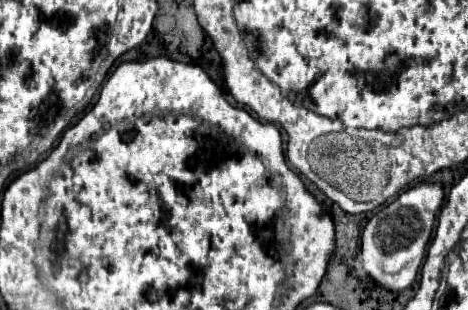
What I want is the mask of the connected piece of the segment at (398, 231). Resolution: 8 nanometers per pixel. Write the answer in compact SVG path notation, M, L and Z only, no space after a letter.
M421 181L401 193L393 203L373 215L361 235L363 269L385 289L403 291L413 285L425 257L425 247L431 239L435 217L445 203L443 183Z

